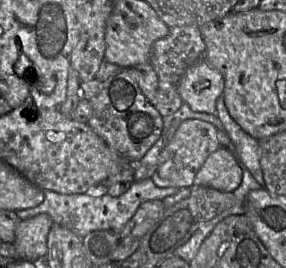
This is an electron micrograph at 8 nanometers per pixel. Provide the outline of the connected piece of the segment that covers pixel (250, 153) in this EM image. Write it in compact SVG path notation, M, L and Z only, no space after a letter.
M223 94L217 99L216 115L222 122L234 146L235 155L240 161L241 166L245 166L255 180L264 187L263 172L260 165L260 143L257 139L245 132L230 116Z

